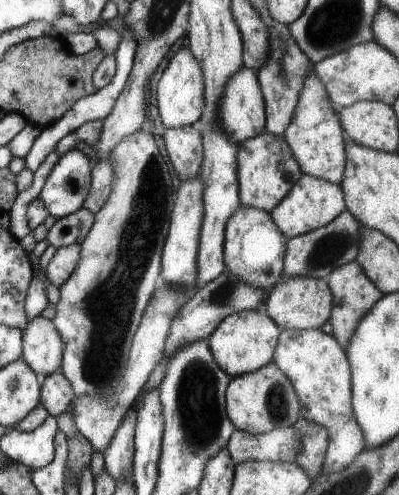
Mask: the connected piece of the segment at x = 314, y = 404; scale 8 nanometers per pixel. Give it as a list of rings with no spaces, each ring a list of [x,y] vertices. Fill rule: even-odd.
[[[282,329],[278,335],[278,345],[274,349],[272,363],[276,363],[276,367],[290,379],[300,401],[300,417],[330,429],[330,445],[326,445],[326,459],[322,461],[320,475],[332,475],[348,467],[366,449],[366,443],[362,441],[350,411],[352,373],[346,351],[340,347],[340,343],[336,343],[332,335],[326,335],[320,329]]]

